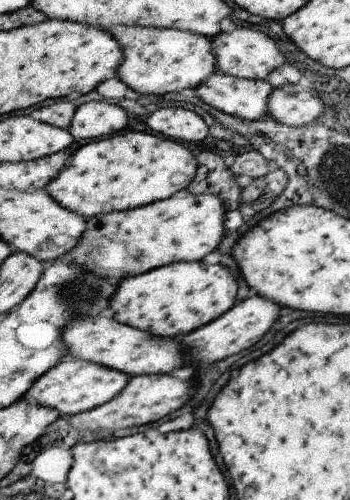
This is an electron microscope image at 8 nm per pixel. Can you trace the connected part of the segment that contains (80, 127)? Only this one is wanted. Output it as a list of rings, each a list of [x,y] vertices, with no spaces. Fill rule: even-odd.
[[[90,101],[79,106],[69,127],[75,139],[109,137],[123,131],[127,125],[127,111],[119,104],[107,101]]]

